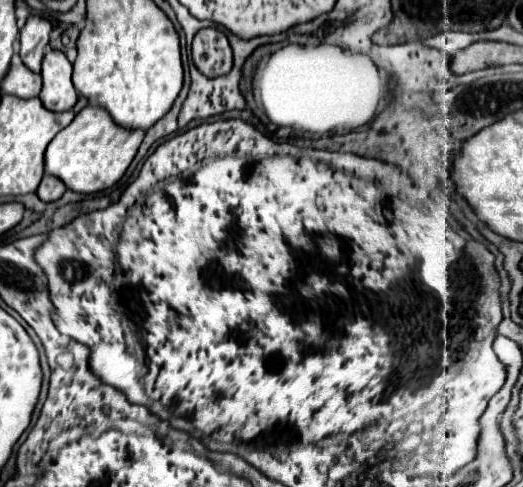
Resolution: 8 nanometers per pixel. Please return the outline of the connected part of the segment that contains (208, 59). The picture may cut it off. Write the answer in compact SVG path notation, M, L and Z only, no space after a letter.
M203 28L193 38L193 62L209 78L227 74L233 64L227 36L217 28Z

